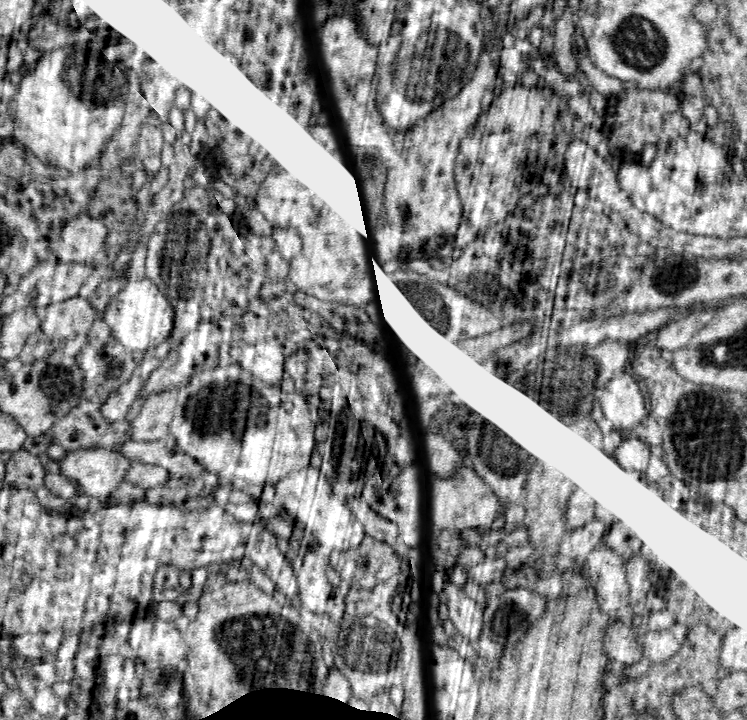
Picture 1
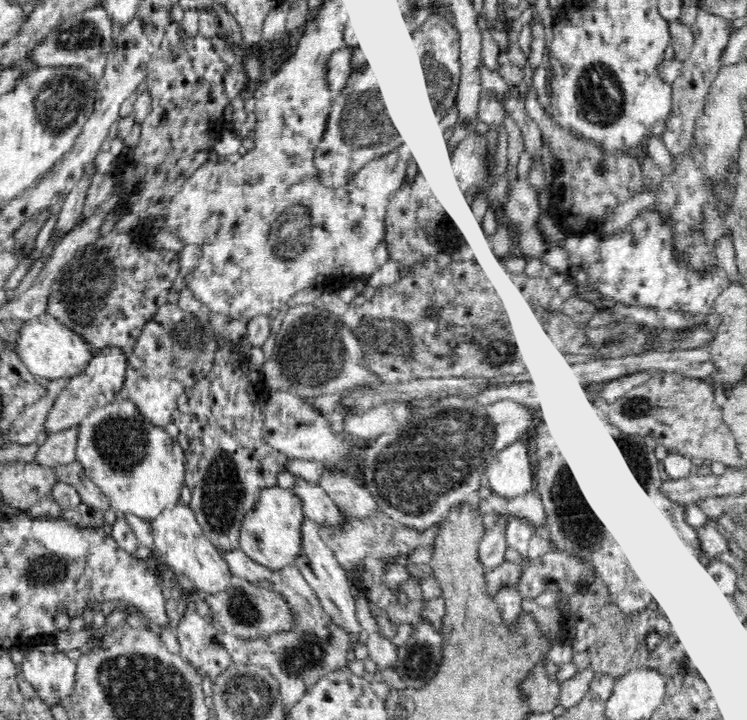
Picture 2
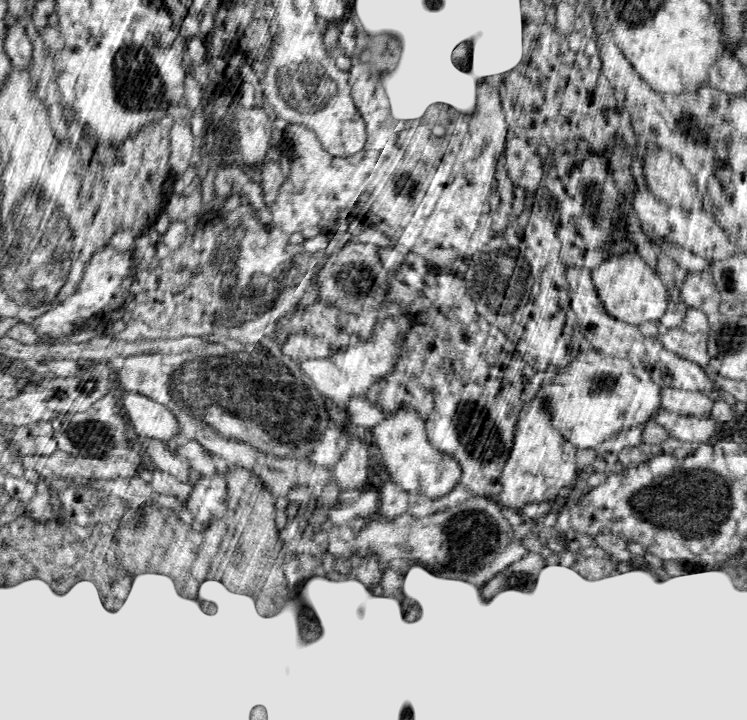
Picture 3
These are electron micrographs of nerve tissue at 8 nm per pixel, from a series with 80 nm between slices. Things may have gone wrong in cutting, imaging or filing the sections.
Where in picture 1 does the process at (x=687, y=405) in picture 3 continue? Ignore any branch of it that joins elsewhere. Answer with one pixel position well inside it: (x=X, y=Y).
(x=150, y=425)

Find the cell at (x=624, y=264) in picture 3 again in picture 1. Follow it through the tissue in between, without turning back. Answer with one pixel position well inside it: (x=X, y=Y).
(x=139, y=314)

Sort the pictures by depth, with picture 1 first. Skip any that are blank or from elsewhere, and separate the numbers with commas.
1, 2, 3

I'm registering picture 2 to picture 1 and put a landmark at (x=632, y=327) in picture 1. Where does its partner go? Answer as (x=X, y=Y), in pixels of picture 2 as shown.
(x=526, y=401)

